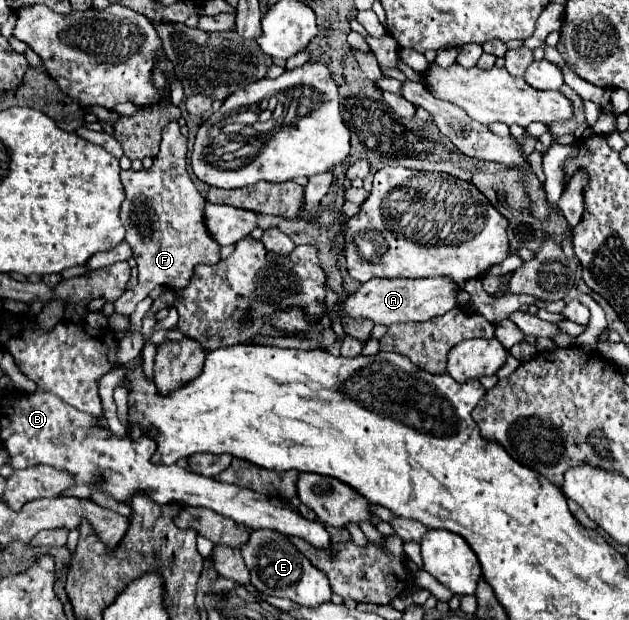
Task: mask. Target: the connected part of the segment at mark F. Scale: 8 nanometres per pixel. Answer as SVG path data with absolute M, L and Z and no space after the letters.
M171 121L161 139L161 151L151 169L121 171L125 187L125 201L121 205L121 223L127 229L125 241L133 249L133 259L139 269L139 283L133 291L125 291L113 305L115 313L131 315L139 301L143 301L157 285L169 289L185 289L199 263L217 265L221 261L221 245L205 229L205 199L195 189L187 173L187 137L181 135L179 123Z

